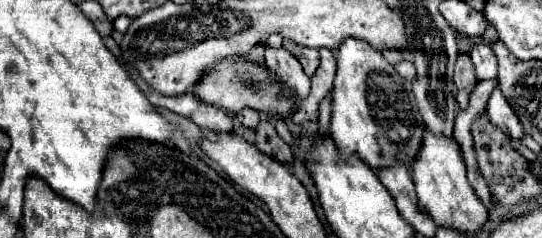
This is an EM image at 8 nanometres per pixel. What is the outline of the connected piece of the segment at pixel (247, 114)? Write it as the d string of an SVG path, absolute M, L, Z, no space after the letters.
M242 109L238 115L236 115L236 119L244 125L244 127L248 127L248 129L256 129L258 127L258 123L262 121L262 115L258 113L258 111L254 111L254 109Z

